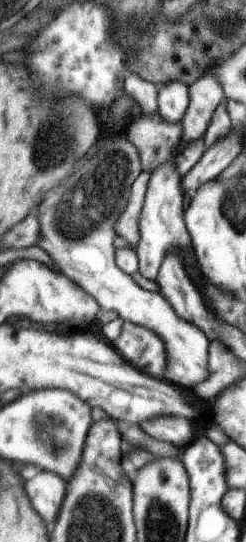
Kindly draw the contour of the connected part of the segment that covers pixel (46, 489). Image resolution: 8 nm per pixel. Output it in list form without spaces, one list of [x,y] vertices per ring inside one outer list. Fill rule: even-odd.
[[[51,471],[40,472],[36,478],[28,480],[26,486],[26,491],[34,502],[34,508],[44,516],[45,522],[52,522],[58,518],[66,490],[69,490],[68,483],[60,474]]]

